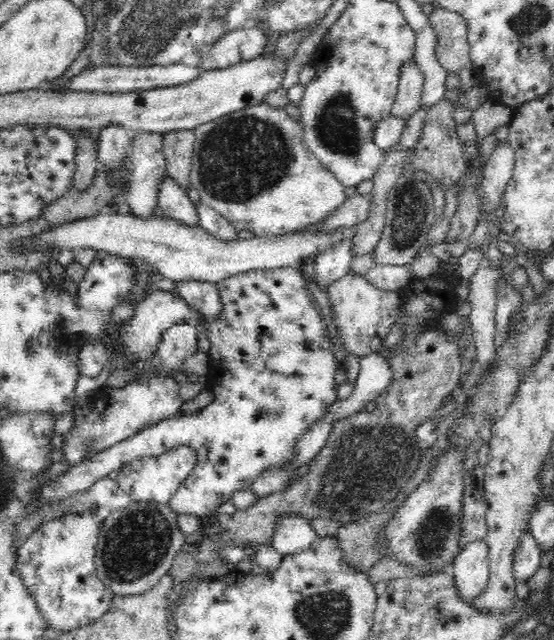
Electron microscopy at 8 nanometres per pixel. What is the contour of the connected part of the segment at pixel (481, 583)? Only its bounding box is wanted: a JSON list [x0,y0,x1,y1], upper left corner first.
[453,539,489,604]

